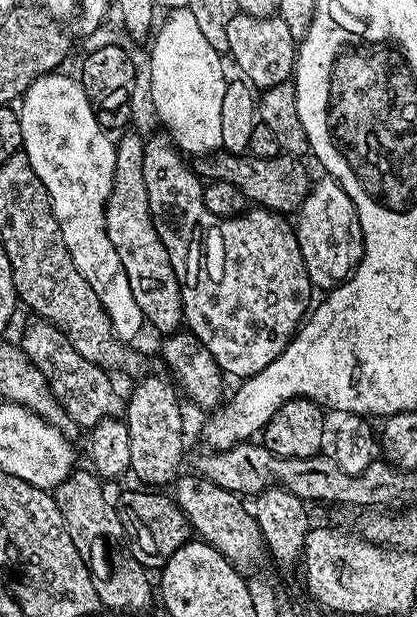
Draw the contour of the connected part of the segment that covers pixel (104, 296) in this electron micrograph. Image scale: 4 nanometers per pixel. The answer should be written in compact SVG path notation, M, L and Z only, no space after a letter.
M63 72L45 73L23 92L17 105L22 152L27 154L41 183L45 183L65 247L109 315L111 332L120 342L131 343L139 328L144 328L143 312L137 307L137 299L133 299L125 267L121 267L121 259L117 259L117 251L109 243L103 214L113 187L116 142L107 138L108 130L95 117L82 80Z

